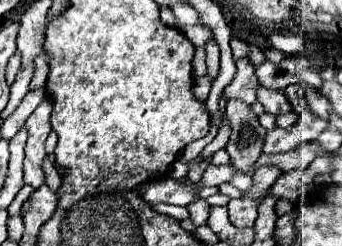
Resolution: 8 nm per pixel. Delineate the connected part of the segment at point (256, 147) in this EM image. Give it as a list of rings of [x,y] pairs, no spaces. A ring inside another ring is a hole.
[[[228,100],[226,120],[232,128],[232,136],[226,144],[226,152],[230,154],[232,166],[240,172],[250,172],[250,168],[262,154],[266,130],[258,124],[254,112],[242,100]]]

